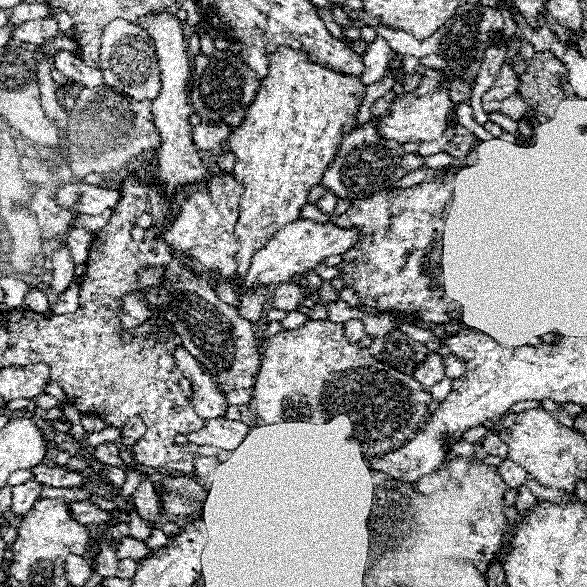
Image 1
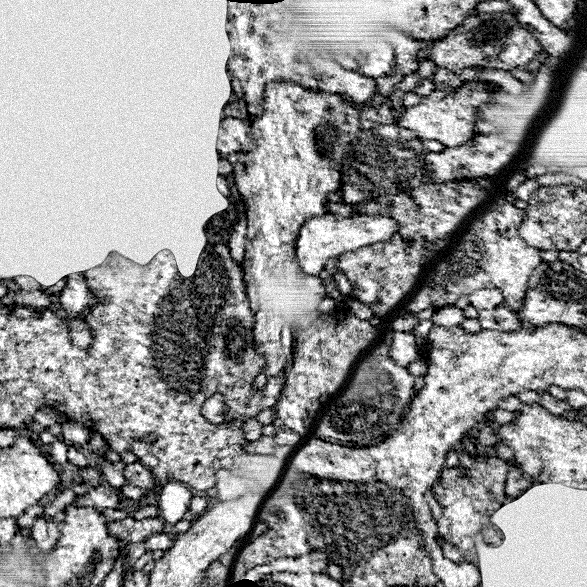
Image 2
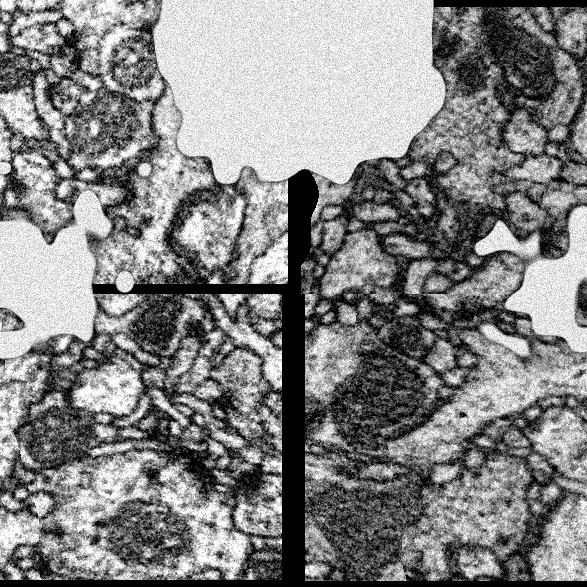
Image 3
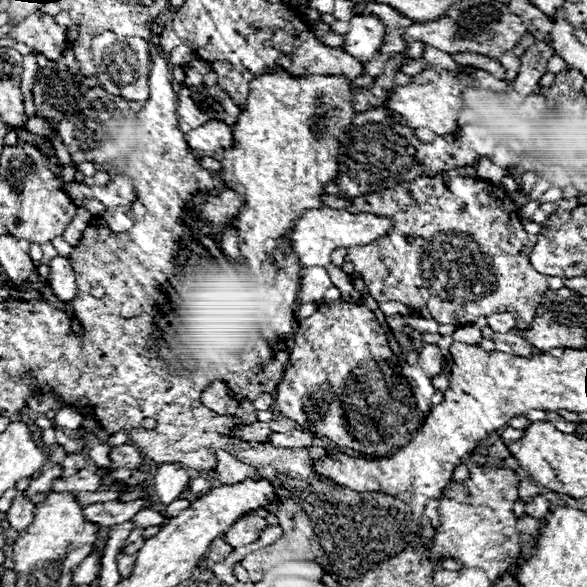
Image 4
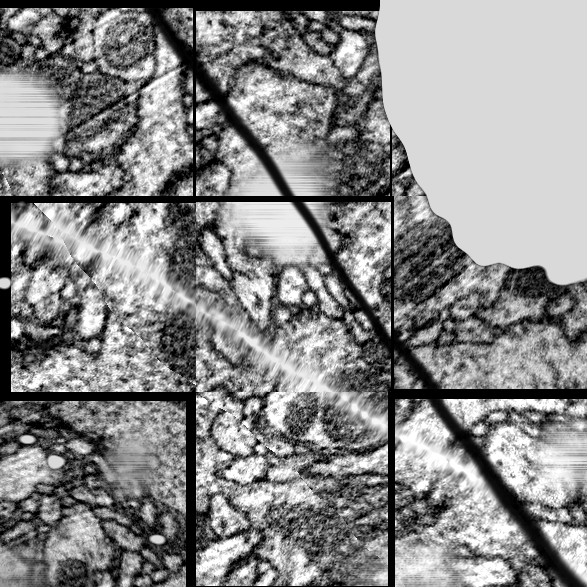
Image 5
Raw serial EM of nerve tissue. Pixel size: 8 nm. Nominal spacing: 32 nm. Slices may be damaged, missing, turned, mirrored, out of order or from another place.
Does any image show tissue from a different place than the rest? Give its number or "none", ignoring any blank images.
none

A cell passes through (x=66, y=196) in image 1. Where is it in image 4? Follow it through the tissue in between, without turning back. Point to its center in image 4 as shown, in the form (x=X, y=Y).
(x=121, y=191)

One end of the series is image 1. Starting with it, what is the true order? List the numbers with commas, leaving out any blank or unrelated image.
1, 3, 5, 4, 2

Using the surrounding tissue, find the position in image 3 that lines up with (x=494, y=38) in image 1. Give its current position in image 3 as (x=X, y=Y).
(x=191, y=329)

